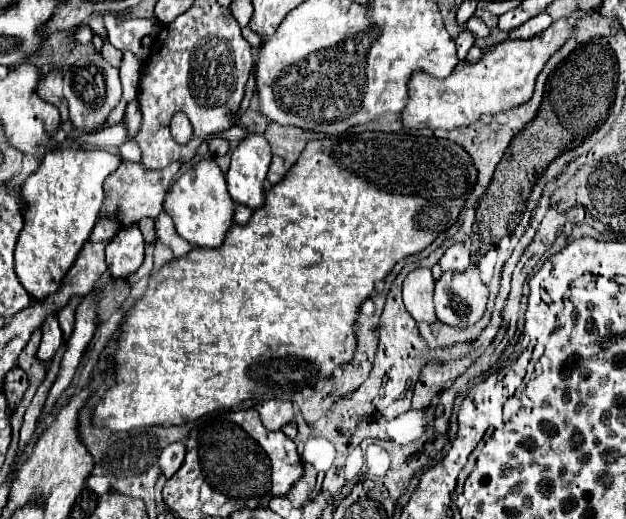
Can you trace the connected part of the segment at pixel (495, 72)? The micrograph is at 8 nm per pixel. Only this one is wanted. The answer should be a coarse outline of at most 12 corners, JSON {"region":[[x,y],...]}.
{"region":[[569,18],[531,40],[415,72],[407,128],[469,126],[533,96],[547,60],[575,34]]}

